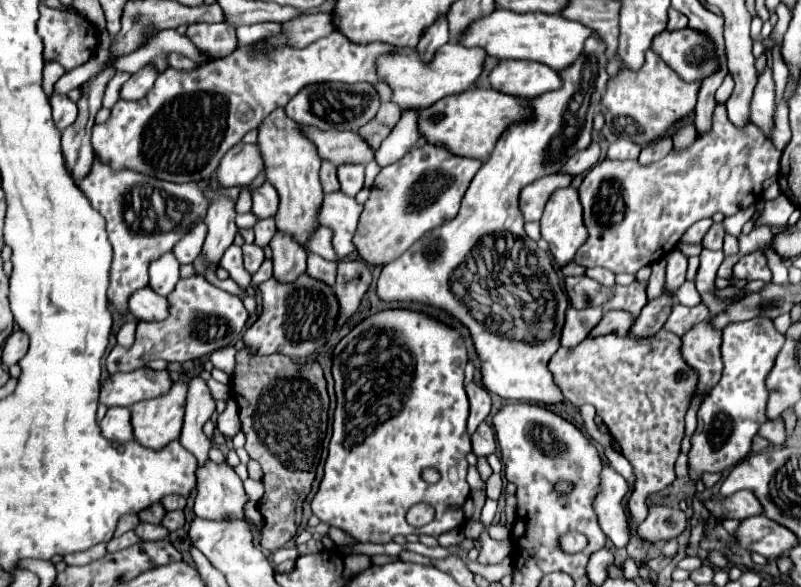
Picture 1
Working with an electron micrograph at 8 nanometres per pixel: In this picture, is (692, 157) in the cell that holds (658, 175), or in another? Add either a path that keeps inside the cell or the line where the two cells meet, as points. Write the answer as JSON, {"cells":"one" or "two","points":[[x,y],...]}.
{"cells":"one","points":[[674,168]]}

